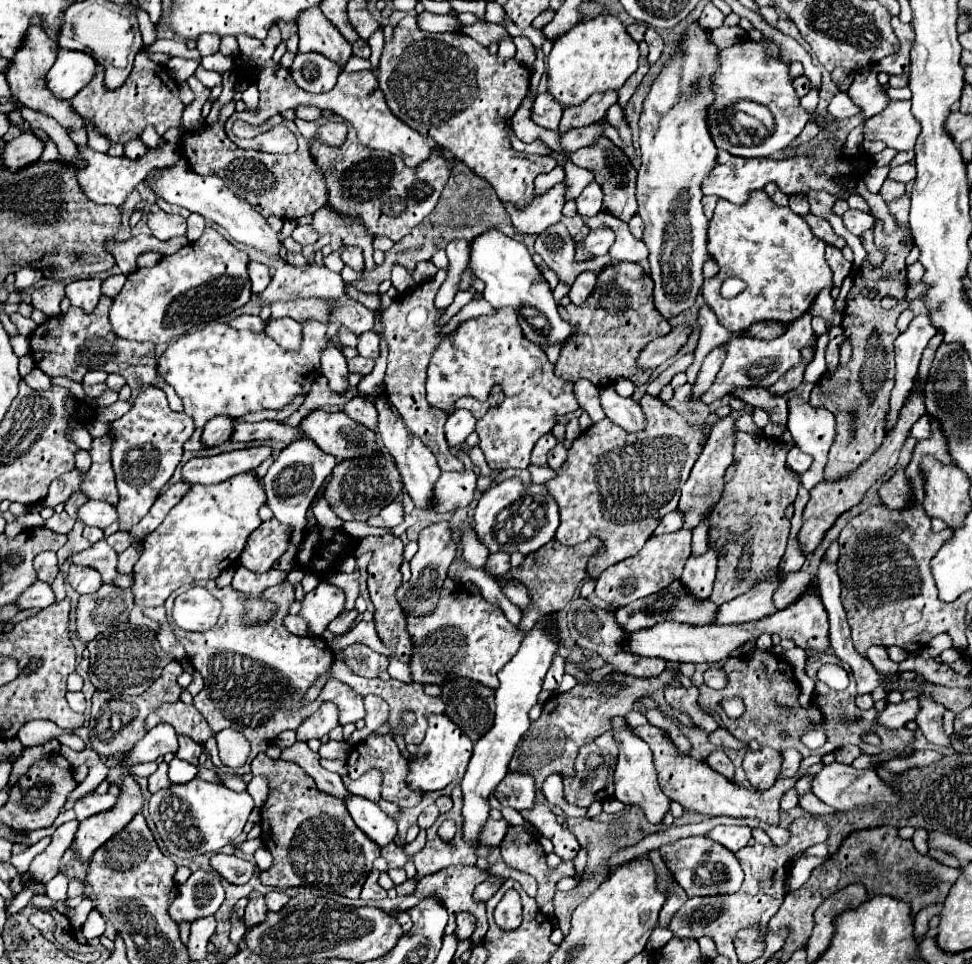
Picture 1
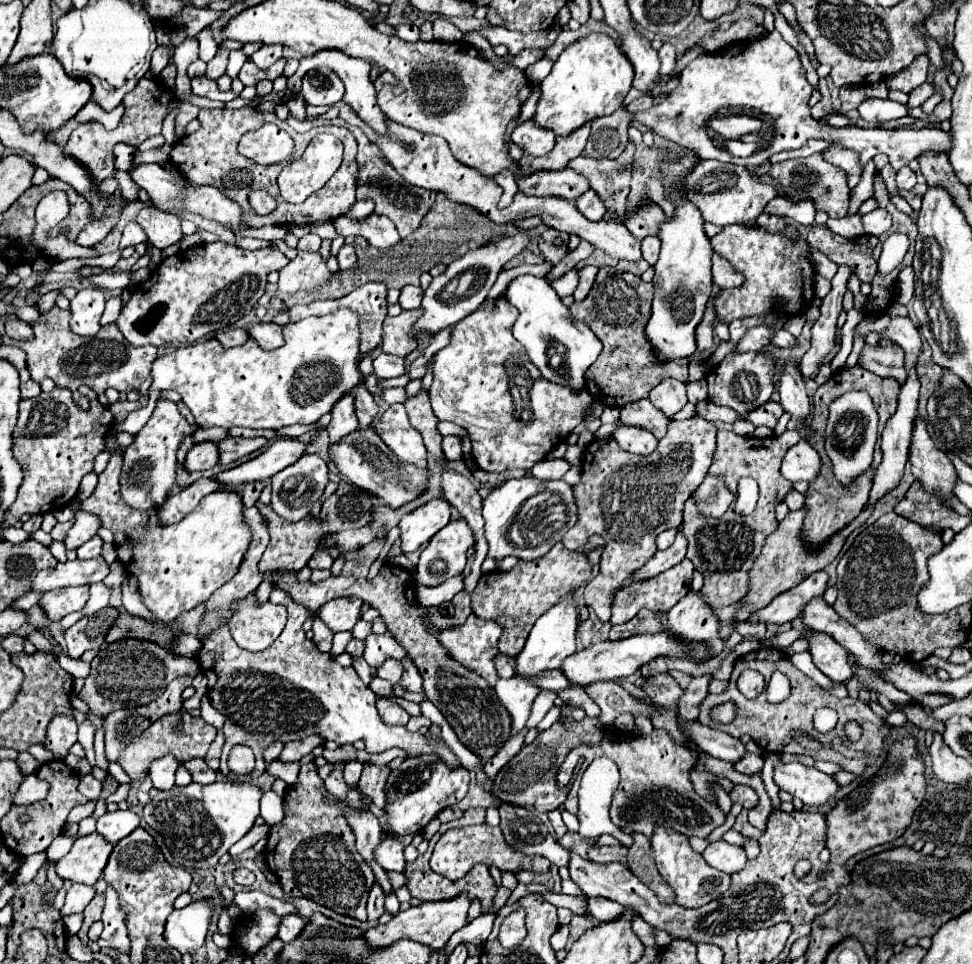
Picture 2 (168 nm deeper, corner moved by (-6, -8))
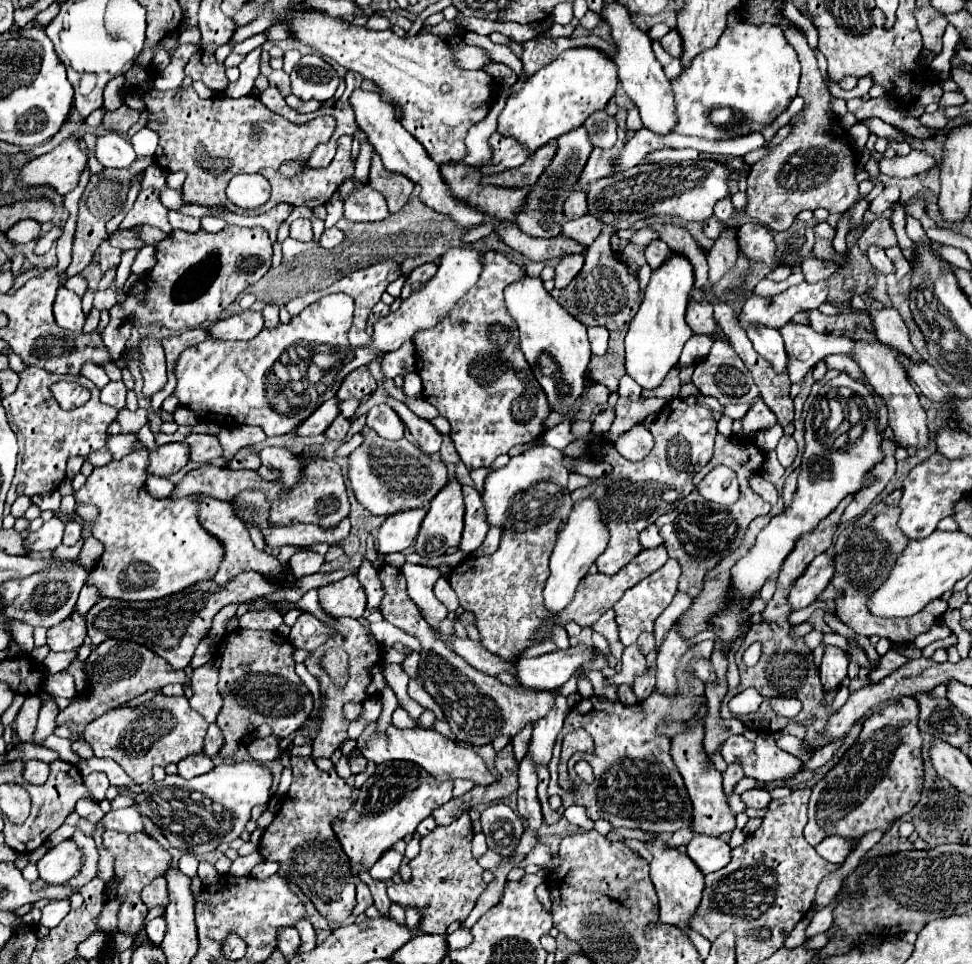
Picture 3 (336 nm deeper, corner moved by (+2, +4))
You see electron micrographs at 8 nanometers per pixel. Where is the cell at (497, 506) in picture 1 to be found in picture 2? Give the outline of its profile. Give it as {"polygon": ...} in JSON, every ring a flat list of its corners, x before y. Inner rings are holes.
{"polygon":[[536,478,508,480,500,488,488,494,484,500,484,520,486,520,486,540,488,556,482,564,482,574,490,574,498,568,498,562,506,556,516,556,520,560,536,560,548,554,556,542,568,532,576,522,576,504,572,488,562,480,542,482],[532,520,532,526,524,526]]}

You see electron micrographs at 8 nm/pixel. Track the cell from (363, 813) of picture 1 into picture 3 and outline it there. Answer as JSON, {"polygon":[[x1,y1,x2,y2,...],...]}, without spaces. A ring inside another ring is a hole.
{"polygon":[[388,850,388,852,370,868,370,876,372,876,374,880,388,882,388,880,392,880,394,874,398,872,400,862,402,862,402,856,400,856,396,850]]}

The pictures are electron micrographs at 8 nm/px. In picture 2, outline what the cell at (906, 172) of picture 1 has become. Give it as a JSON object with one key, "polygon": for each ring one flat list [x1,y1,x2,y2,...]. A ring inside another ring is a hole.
{"polygon":[[904,166,896,174,896,182,898,182,900,190,912,190,916,186,916,172,910,170,908,166]]}

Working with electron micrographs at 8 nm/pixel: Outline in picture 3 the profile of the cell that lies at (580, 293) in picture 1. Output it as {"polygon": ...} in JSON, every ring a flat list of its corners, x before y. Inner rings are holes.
{"polygon":[[570,254,570,256,564,256,560,258,560,262,556,264,554,268,554,282,556,282,556,288,562,288,562,286,568,286,568,282,572,282,572,278,580,272,584,264,584,258,580,254]]}

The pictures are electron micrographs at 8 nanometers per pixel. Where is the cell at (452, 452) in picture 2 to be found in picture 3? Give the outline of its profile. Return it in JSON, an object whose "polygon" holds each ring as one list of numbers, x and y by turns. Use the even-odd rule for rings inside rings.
{"polygon":[[388,398,386,400,388,406,392,406,396,410,396,414,400,416,400,420,408,426,410,434,414,436,414,442,420,446,420,450,424,450,426,454,434,454,440,450,440,444,442,444,442,436,440,432,428,422,428,420,422,420,418,416,414,416,406,404,394,400,394,398]]}

